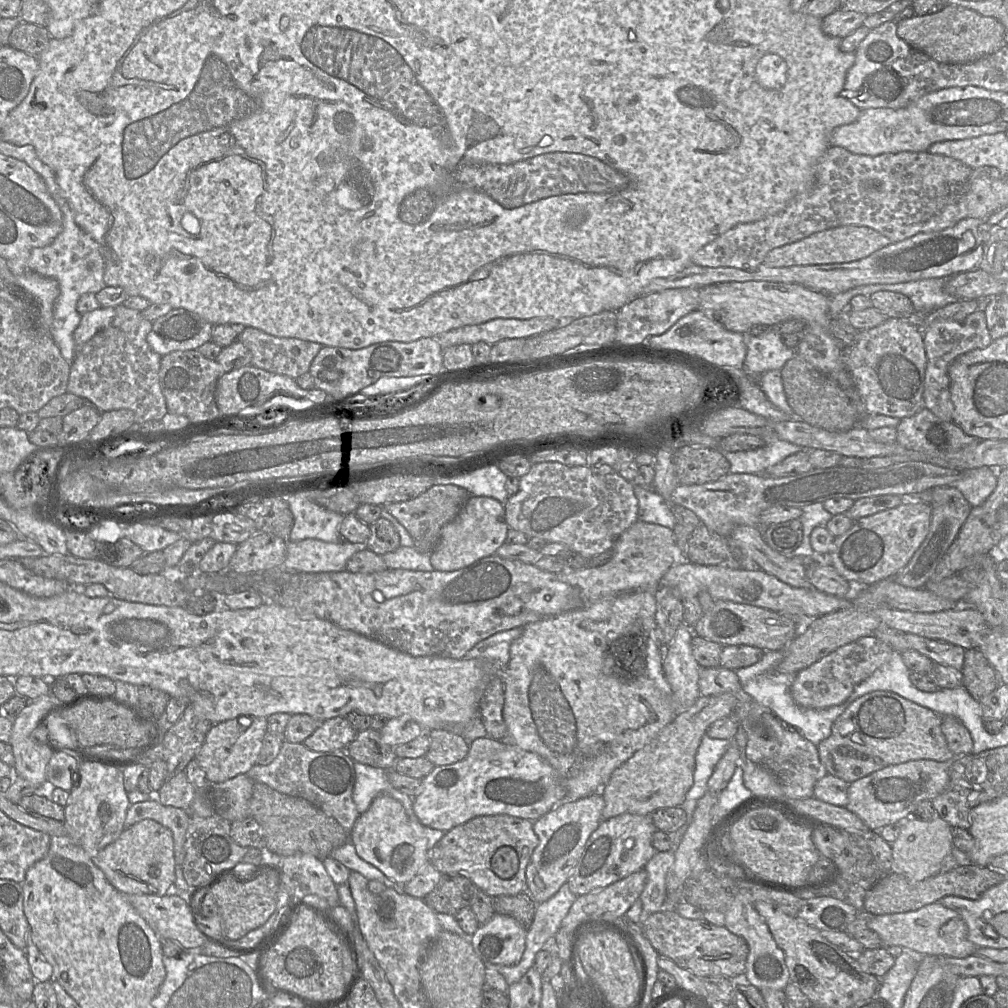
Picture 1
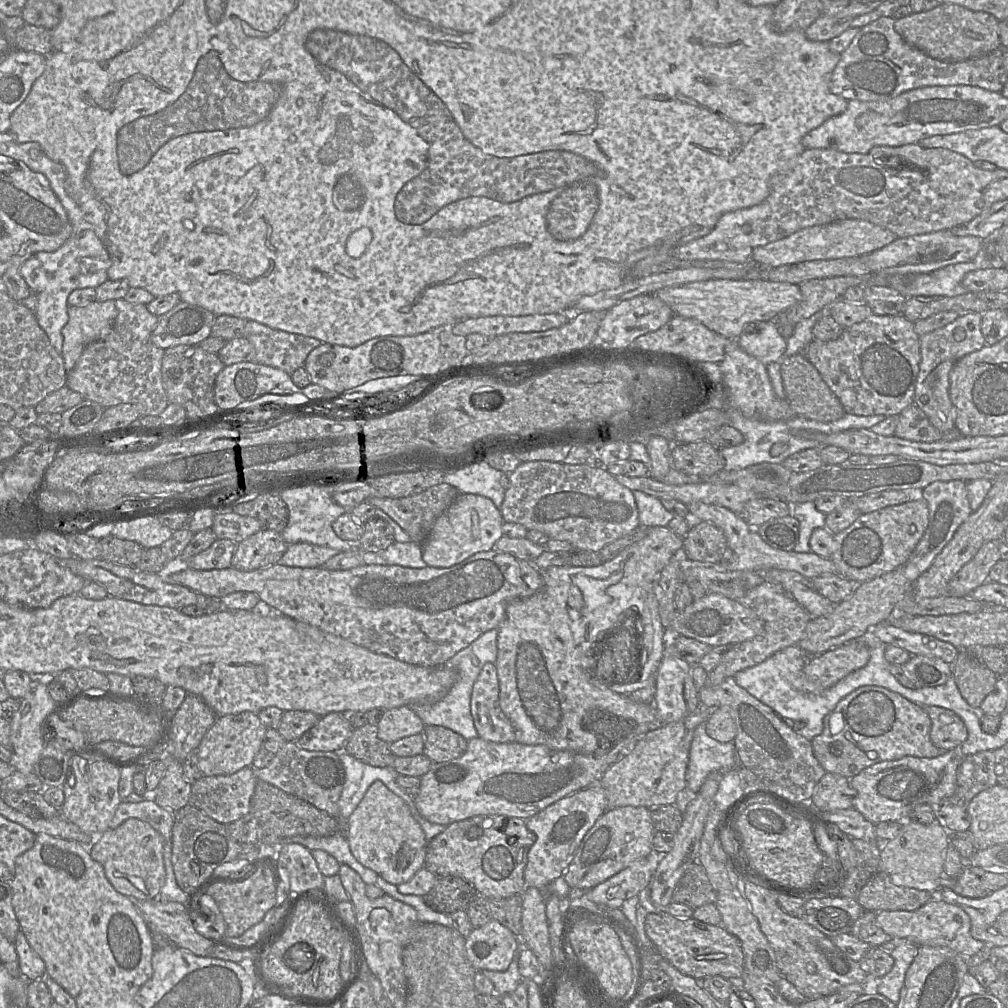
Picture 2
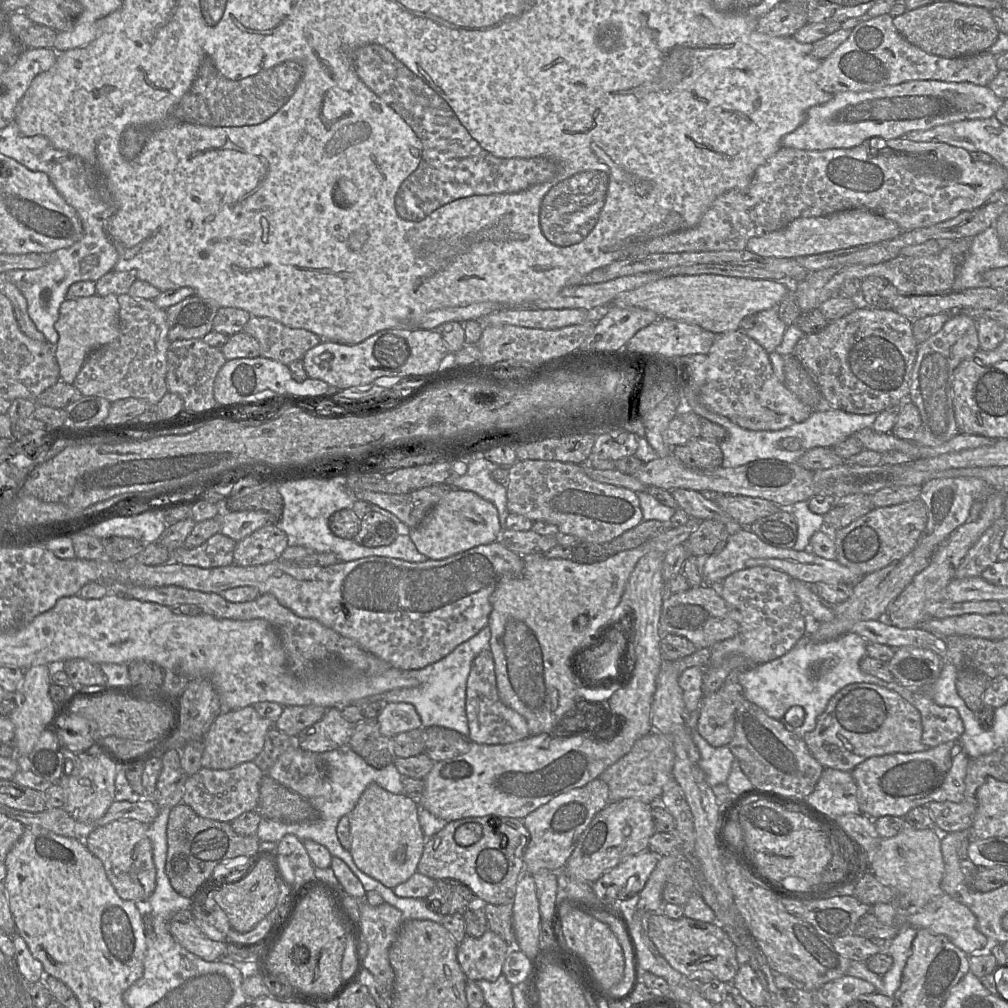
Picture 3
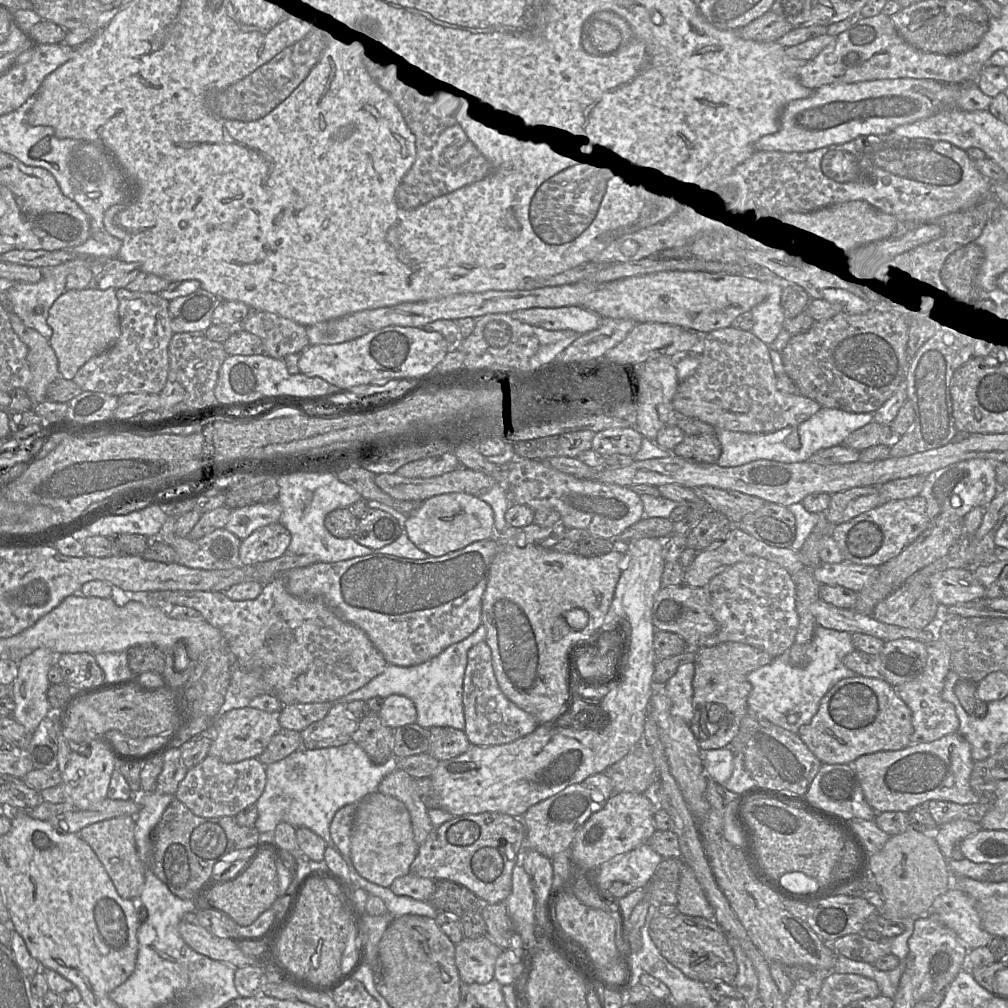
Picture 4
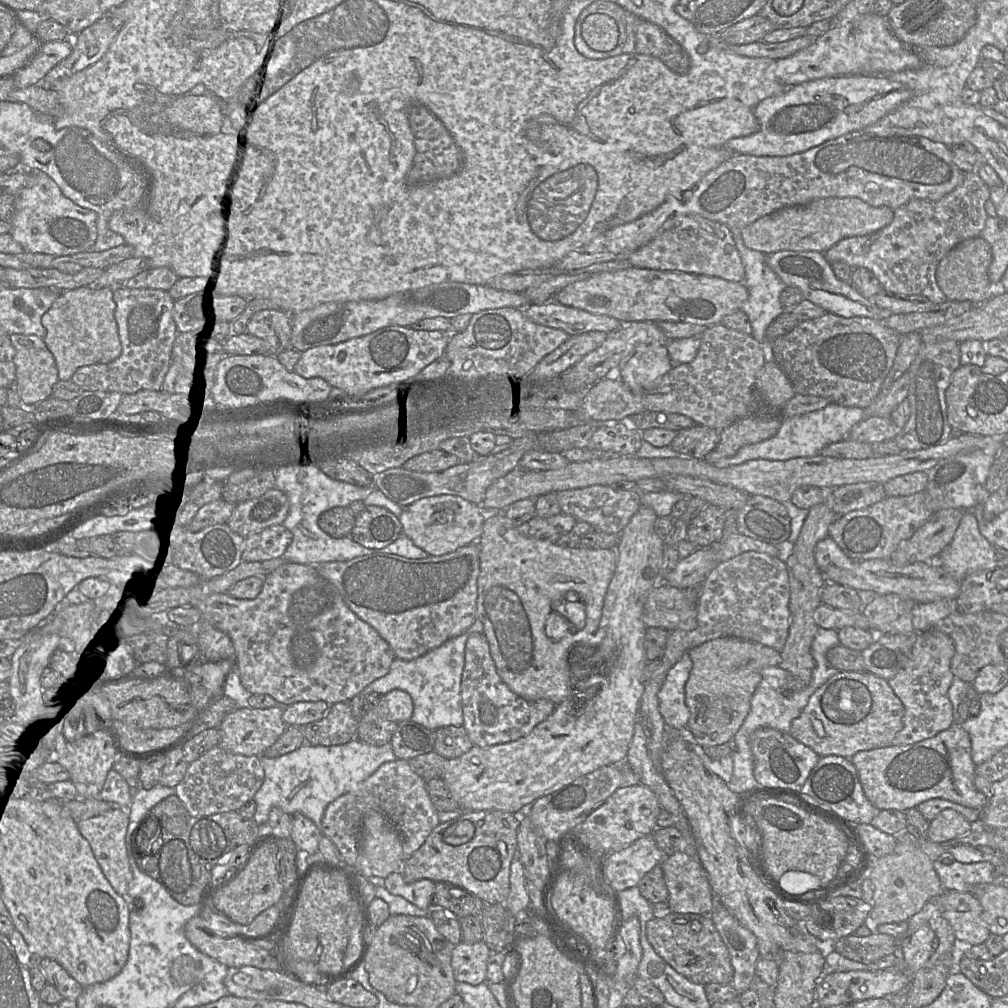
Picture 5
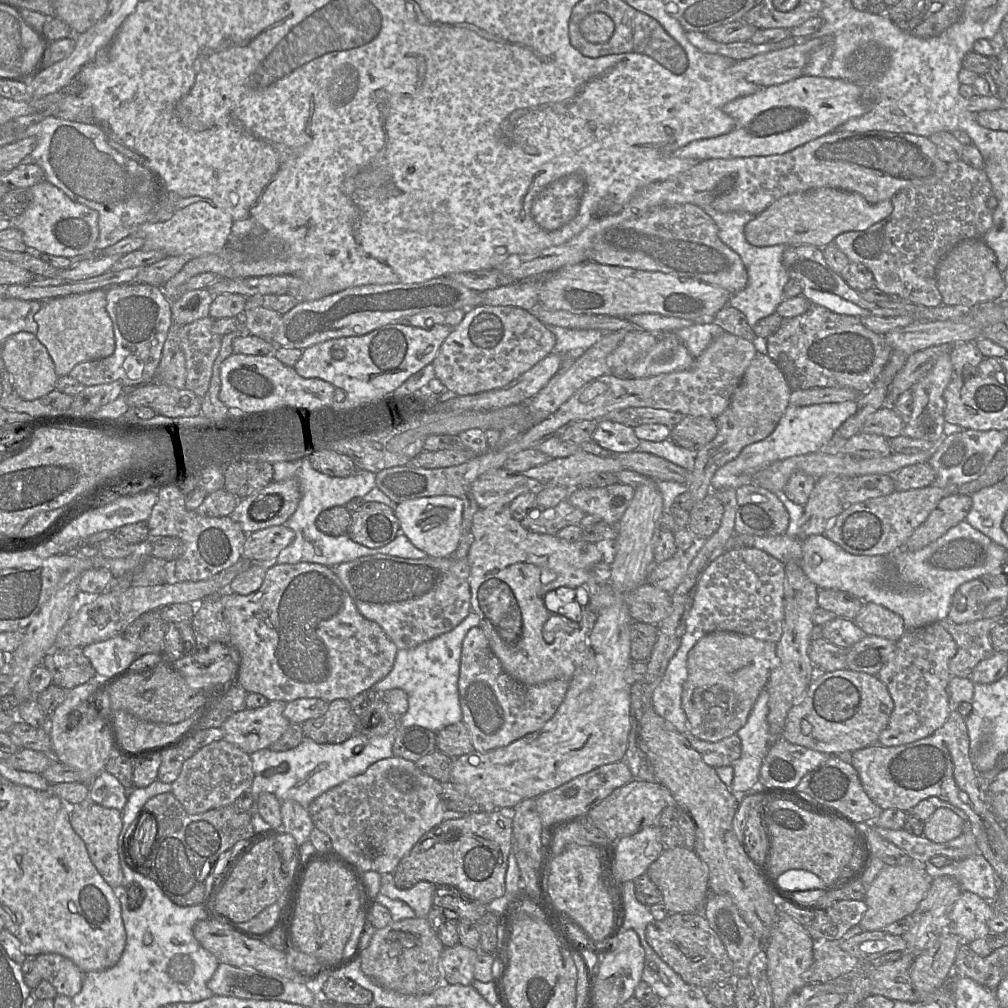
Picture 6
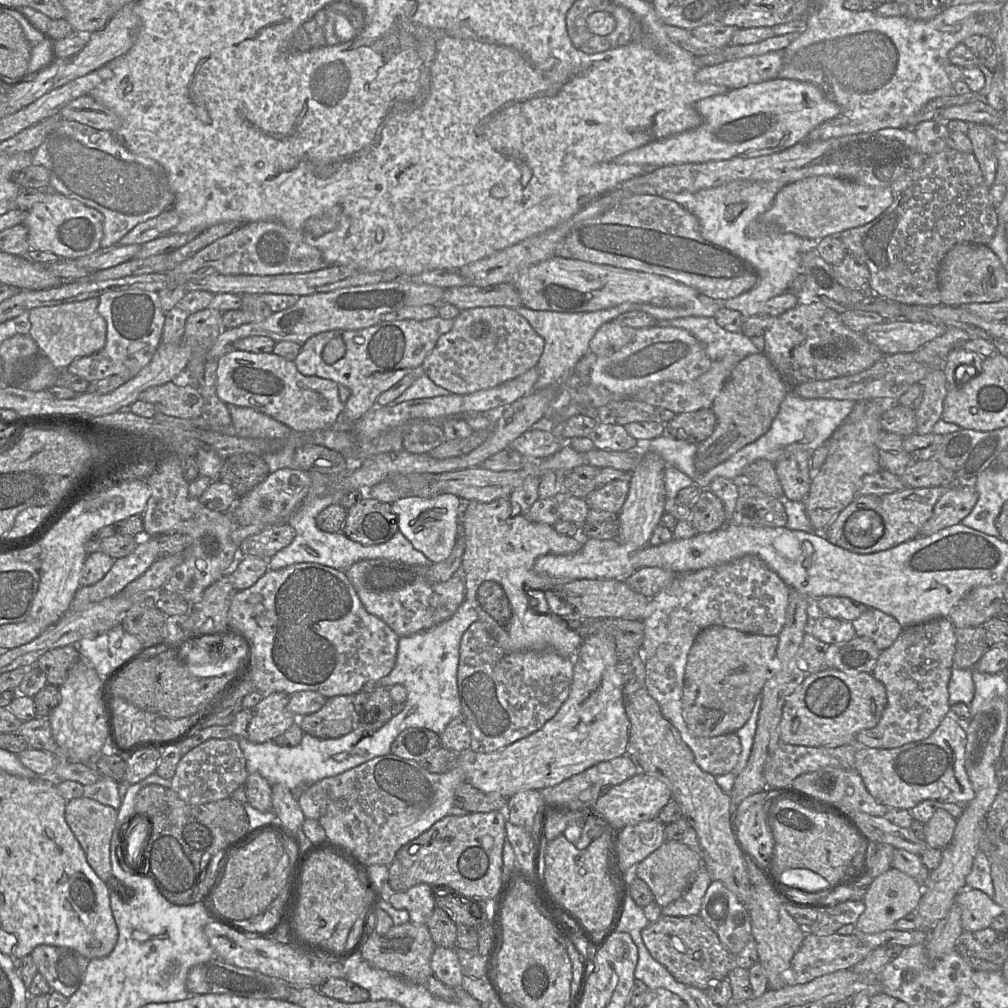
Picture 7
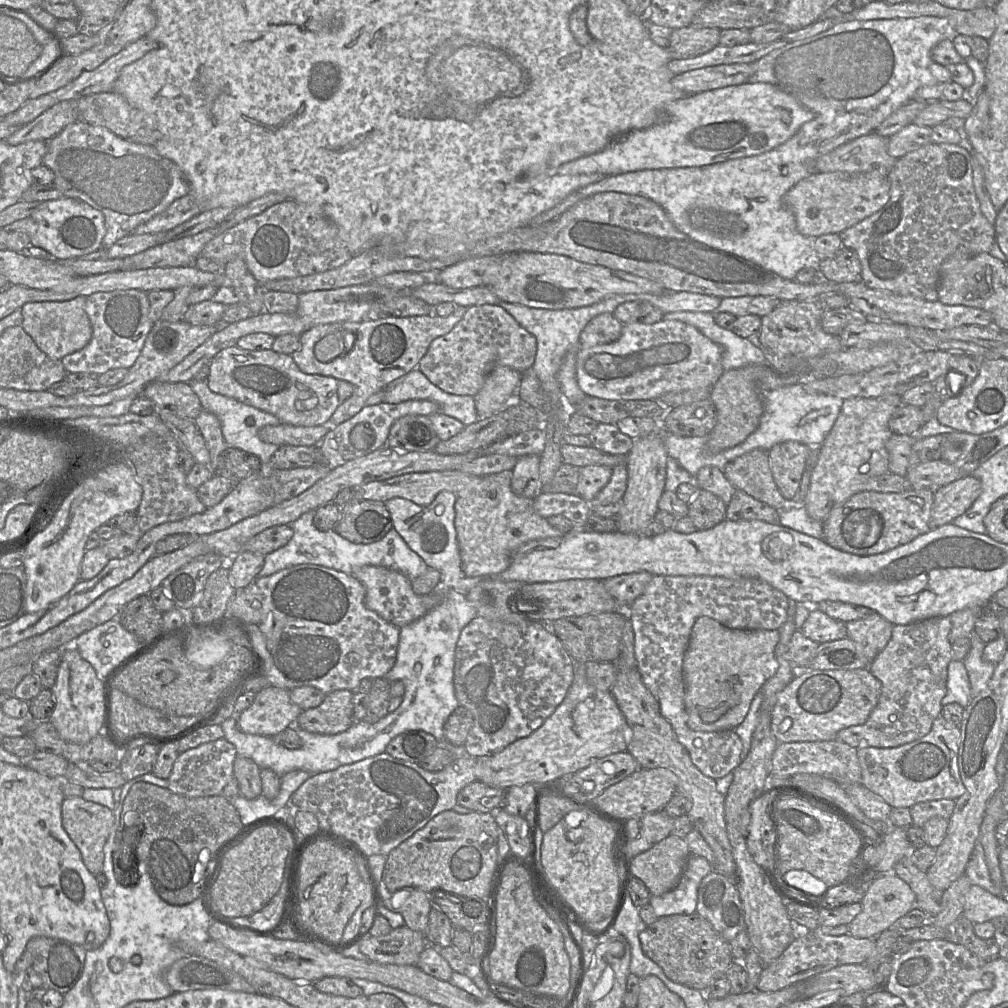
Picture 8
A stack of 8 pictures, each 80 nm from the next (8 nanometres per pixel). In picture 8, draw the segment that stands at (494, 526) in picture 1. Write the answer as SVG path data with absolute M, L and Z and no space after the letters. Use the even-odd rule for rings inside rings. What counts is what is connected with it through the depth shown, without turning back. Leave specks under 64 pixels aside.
M441 491L432 503L420 506L408 499L392 498L384 502L388 509L393 528L407 545L417 553L428 567L441 573L441 588L467 594L480 581L481 577L469 577L462 569L457 533L455 529L455 502L457 496L450 491Z

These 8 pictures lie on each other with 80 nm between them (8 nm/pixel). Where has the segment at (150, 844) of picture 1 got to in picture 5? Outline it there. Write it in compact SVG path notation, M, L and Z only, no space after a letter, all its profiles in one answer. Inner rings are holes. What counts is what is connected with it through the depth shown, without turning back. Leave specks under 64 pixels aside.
M123 808L111 809L76 823L80 835L89 843L103 875L119 895L127 893L129 883L133 877L125 840L128 823L128 810Z

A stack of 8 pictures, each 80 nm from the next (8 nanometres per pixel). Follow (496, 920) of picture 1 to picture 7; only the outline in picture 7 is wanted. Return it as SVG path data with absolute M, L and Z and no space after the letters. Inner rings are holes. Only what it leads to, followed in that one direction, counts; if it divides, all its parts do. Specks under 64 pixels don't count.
M436 946L431 957L433 975L450 987L460 987L464 974L455 948Z

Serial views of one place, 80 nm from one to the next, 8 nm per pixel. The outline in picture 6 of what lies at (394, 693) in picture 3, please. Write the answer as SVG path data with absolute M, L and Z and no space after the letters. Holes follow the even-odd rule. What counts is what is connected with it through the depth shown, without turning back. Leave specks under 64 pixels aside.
M471 611L466 618L454 629L429 641L426 641L412 649L398 649L392 670L386 677L373 685L373 689L386 693L394 688L404 690L408 695L408 710L398 718L398 727L419 726L433 732L445 728L448 725L462 721L462 709L459 701L459 674L461 663L462 643L473 628L480 626L480 617Z

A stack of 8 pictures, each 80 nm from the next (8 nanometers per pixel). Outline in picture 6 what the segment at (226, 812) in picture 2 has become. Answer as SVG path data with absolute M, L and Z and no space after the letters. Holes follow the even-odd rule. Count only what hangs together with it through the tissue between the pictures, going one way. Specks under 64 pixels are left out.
M226 740L214 741L183 762L181 772L171 784L172 793L189 814L232 805L245 791L250 791L254 779L249 754Z

